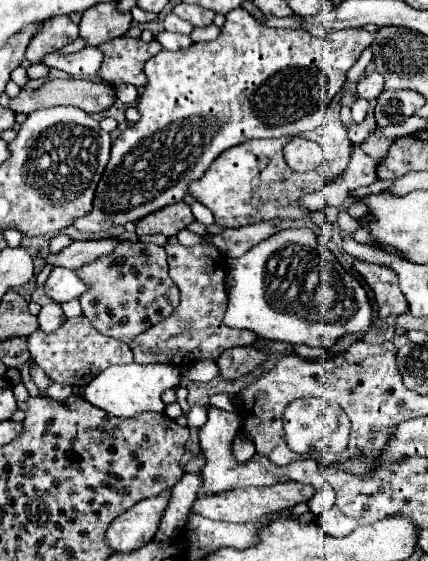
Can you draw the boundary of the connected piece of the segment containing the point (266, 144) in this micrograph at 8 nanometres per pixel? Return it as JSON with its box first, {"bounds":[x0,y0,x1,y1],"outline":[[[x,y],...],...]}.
{"bounds":[190,112,352,228],"outline":[[[338,112],[328,116],[328,122],[324,122],[320,128],[312,132],[302,132],[300,138],[312,140],[324,150],[324,162],[316,170],[300,174],[288,168],[282,156],[282,148],[290,142],[290,138],[250,140],[220,154],[218,160],[212,162],[208,172],[200,180],[194,180],[190,184],[192,196],[212,210],[218,224],[224,224],[228,228],[240,228],[260,220],[306,216],[308,212],[294,206],[294,202],[304,194],[320,192],[332,178],[346,170],[352,152],[352,142],[348,140],[348,130],[342,124]]]}

